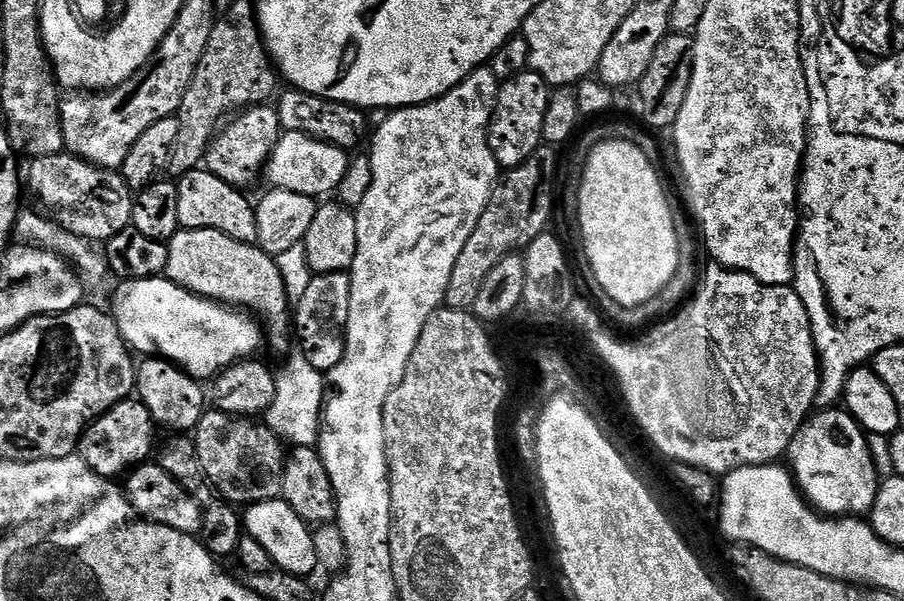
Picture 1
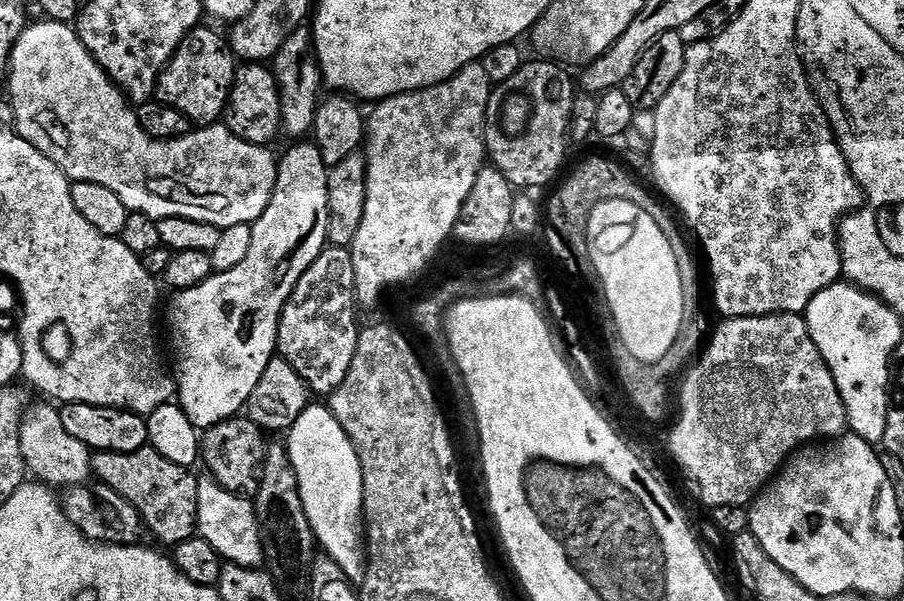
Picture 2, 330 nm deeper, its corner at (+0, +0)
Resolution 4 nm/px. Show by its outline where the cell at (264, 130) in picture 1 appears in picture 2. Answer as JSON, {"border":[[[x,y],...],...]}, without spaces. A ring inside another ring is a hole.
{"border":[[[204,27],[193,28],[184,39],[179,52],[172,57],[172,63],[160,75],[155,94],[159,103],[182,110],[182,114],[186,114],[196,126],[215,125],[219,121],[216,119],[225,115],[238,71],[238,61],[232,55],[229,41],[225,37],[223,40],[214,29]]]}

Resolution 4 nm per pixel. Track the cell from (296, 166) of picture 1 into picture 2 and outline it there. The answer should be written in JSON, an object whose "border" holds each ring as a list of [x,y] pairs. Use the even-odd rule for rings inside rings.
{"border":[[[45,19],[44,24],[29,23],[25,28],[22,38],[12,48],[12,57],[8,63],[6,79],[8,79],[7,103],[12,109],[14,127],[22,138],[26,138],[35,148],[46,153],[55,164],[68,176],[69,181],[92,182],[98,186],[104,186],[106,190],[112,190],[122,198],[129,213],[141,212],[149,216],[151,220],[158,221],[162,218],[190,218],[194,222],[206,222],[213,224],[221,230],[239,224],[255,224],[258,218],[270,206],[270,198],[276,189],[276,170],[278,167],[277,157],[268,153],[267,147],[259,144],[251,144],[242,138],[238,138],[227,126],[200,126],[177,140],[156,140],[146,134],[146,130],[140,124],[137,109],[133,107],[127,96],[113,84],[112,79],[98,66],[98,62],[88,53],[86,46],[80,40],[80,33],[72,24],[61,24],[59,20]]]}

